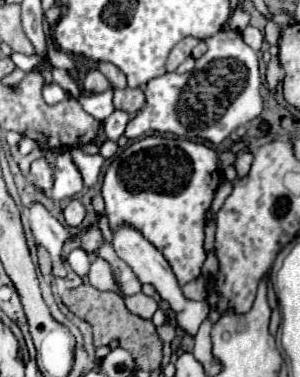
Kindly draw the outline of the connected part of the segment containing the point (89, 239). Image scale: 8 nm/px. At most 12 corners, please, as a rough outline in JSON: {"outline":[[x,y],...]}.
{"outline":[[94,226],[64,244],[62,256],[74,248],[90,254],[100,246],[102,232]]}

